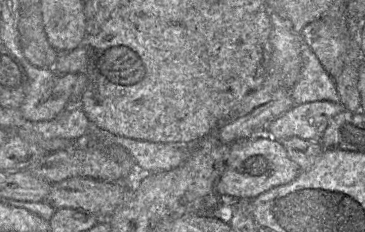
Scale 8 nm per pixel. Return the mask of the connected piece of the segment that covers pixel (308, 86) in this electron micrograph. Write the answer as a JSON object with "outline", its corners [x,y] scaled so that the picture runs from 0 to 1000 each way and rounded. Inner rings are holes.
{"outline":[[[825,203],[830,284],[805,375],[795,388],[808,453],[858,435],[932,440],[915,341],[888,297],[849,203]]]}

